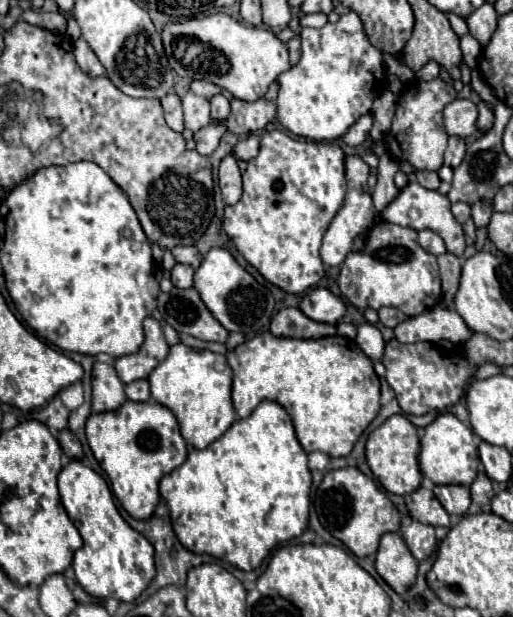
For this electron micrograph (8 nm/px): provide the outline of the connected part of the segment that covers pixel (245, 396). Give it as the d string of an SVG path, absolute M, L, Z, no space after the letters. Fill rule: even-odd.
M271 332L257 334L233 352L227 354L229 366L233 370L233 404L241 418L247 418L261 400L273 400L281 404L293 418L297 440L305 452L325 452L331 458L347 456L353 444L371 424L379 412L379 378L373 370L371 358L357 346L355 340L343 336L327 336L319 340L297 340L297 338L277 338Z

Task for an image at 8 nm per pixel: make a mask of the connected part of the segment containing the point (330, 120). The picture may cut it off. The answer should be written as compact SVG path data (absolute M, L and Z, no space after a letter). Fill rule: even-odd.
M355 12L341 14L335 24L327 22L323 28L303 28L301 30L301 60L297 66L279 74L279 98L277 98L277 118L293 134L321 140L341 138L349 126L357 122L363 114L369 114L373 100L383 90L383 54L371 46L365 36L361 18Z

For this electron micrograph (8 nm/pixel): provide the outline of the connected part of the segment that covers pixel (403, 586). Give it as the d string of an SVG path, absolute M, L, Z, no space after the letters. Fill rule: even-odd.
M389 532L381 536L375 568L379 576L397 592L403 594L409 586L413 586L417 576L417 560L409 552L405 540L397 532Z

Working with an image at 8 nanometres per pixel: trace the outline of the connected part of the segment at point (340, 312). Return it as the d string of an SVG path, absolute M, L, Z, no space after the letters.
M315 288L307 292L299 308L311 320L323 324L337 324L347 312L345 302L337 298L333 292L329 292L327 288Z

